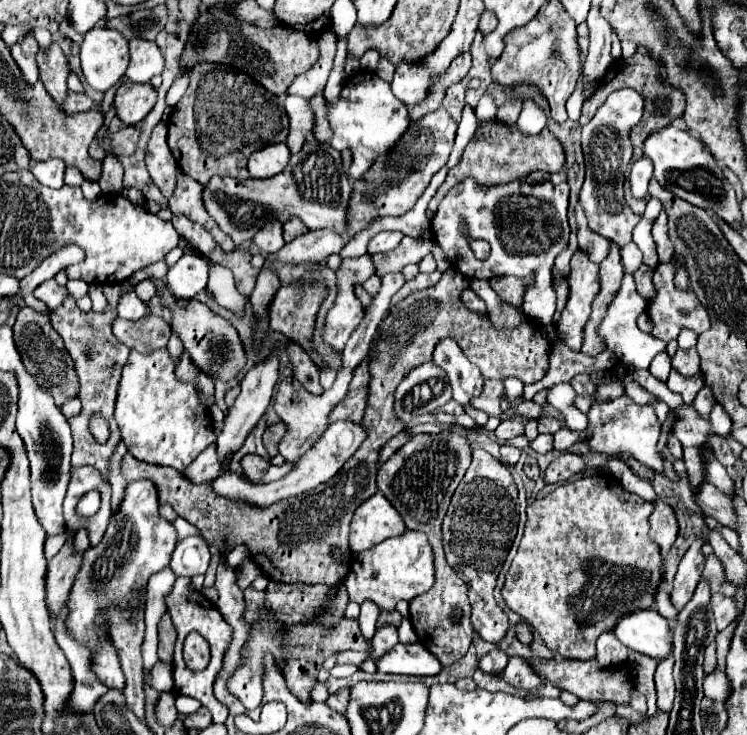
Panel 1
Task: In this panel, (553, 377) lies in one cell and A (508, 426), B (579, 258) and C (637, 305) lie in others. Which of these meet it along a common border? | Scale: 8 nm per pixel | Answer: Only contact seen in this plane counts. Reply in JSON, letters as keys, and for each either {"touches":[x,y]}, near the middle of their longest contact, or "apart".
{"A":"apart","B":{"touches":[569,347]},"C":{"touches":[614,353]}}

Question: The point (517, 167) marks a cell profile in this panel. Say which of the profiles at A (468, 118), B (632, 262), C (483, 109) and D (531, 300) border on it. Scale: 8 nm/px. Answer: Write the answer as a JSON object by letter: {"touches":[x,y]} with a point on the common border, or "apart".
{"A":{"touches":[465,147]},"B":"apart","C":{"touches":[487,121]},"D":{"touches":[475,182]}}

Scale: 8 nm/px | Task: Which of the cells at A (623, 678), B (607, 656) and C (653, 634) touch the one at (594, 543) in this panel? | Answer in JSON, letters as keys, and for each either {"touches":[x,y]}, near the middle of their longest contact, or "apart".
{"A":{"touches":[574,659]},"B":{"touches":[596,640]},"C":{"touches":[630,612]}}

